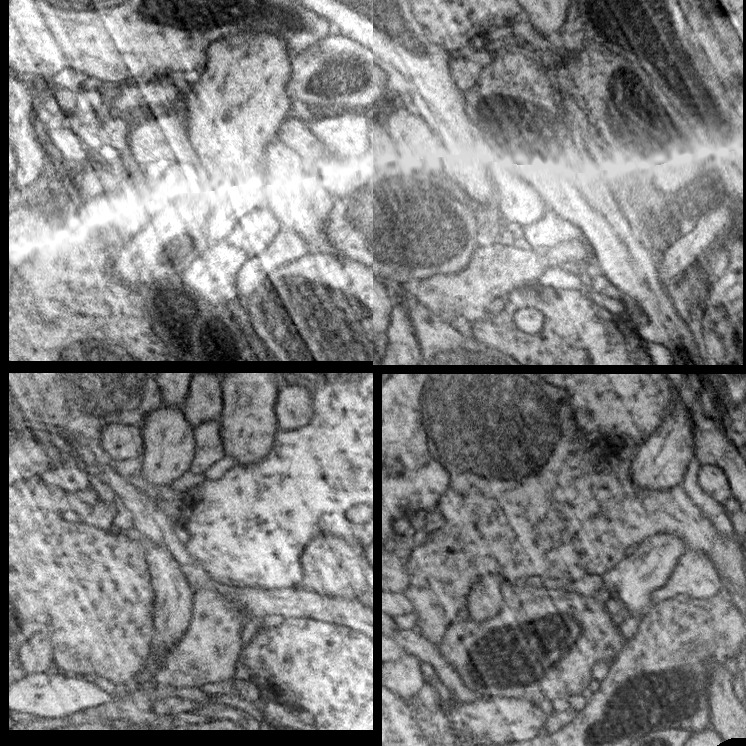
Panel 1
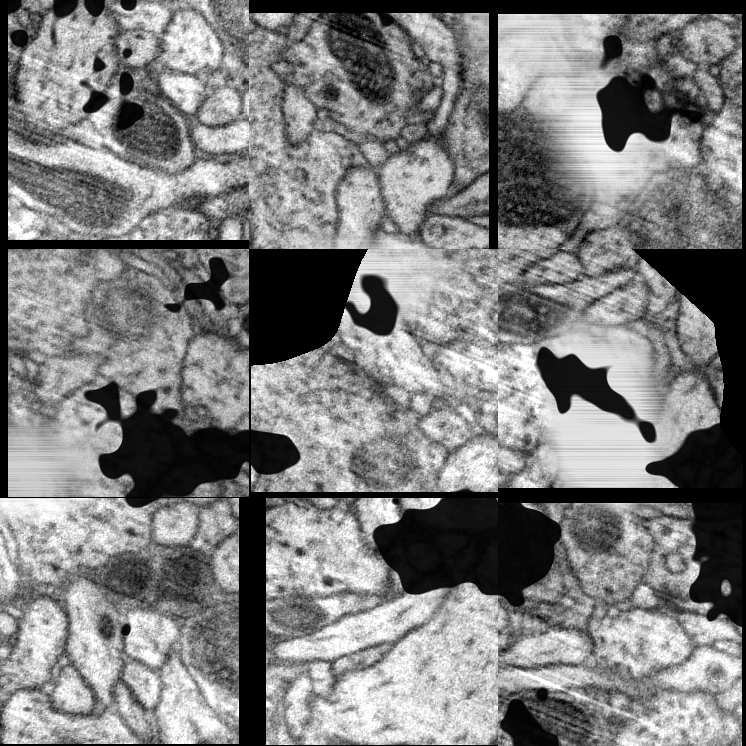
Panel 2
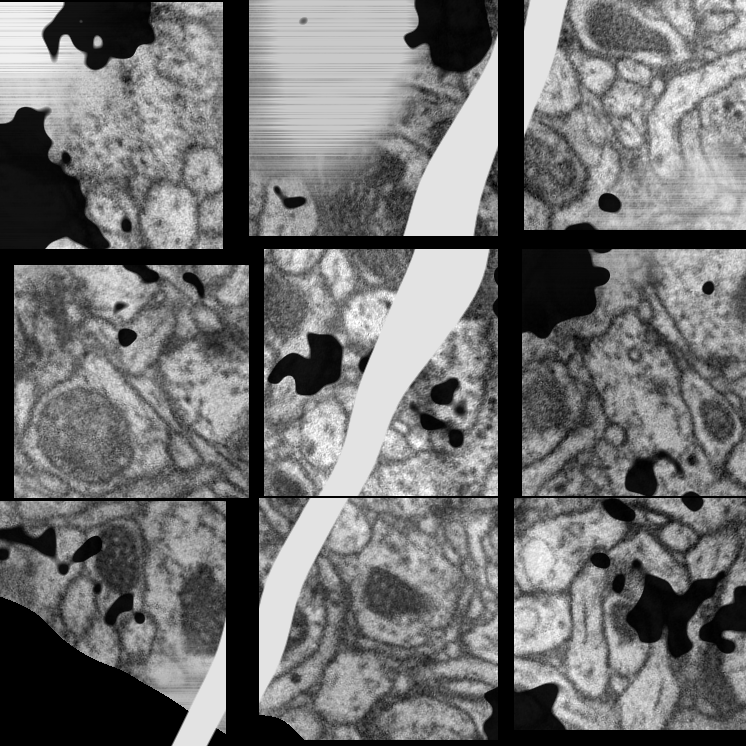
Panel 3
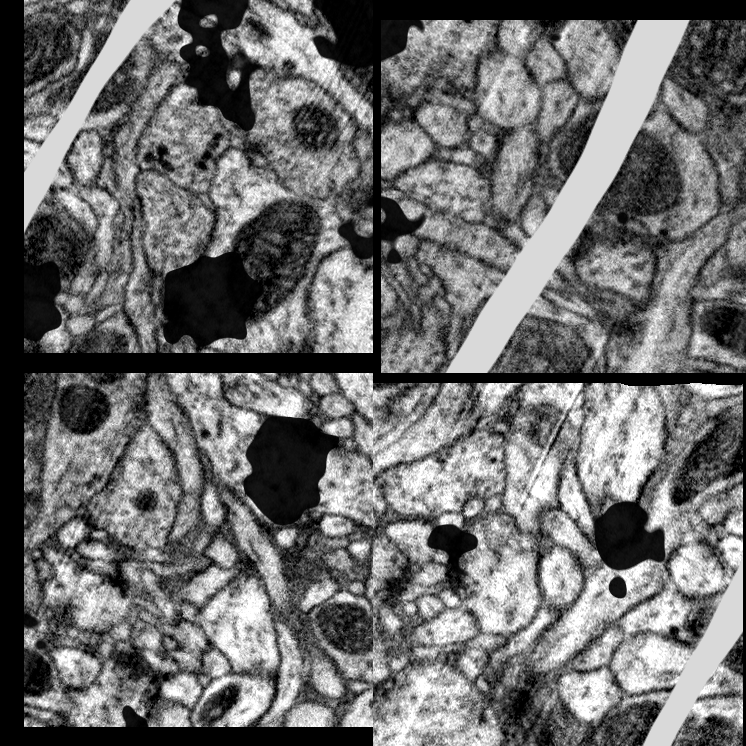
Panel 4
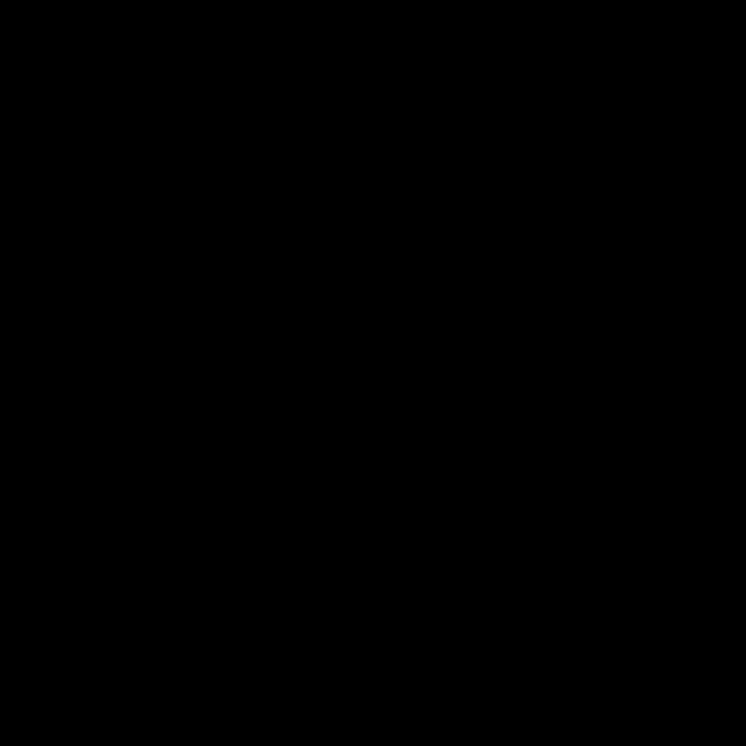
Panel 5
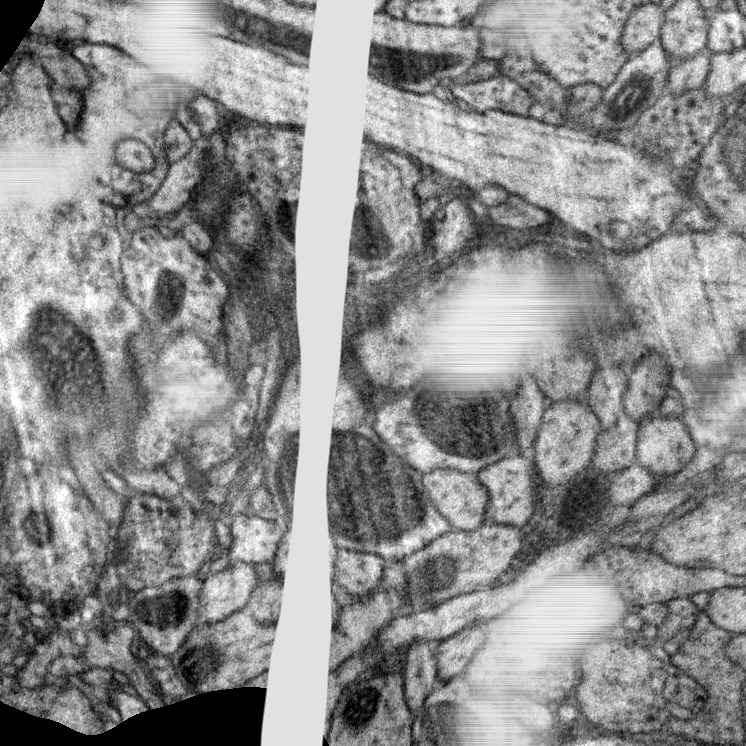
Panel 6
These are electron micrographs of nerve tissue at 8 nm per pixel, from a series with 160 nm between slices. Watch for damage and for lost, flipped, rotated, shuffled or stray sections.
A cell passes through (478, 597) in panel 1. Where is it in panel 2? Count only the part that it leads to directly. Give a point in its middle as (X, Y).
(300, 113)

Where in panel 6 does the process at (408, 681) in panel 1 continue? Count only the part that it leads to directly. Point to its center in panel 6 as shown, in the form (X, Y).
(499, 92)

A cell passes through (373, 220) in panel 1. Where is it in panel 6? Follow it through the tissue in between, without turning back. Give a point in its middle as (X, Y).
(461, 499)

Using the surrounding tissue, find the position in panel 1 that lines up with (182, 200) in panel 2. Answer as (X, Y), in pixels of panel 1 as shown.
(418, 44)

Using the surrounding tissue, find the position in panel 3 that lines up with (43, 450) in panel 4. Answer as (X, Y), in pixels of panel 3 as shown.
(468, 338)

